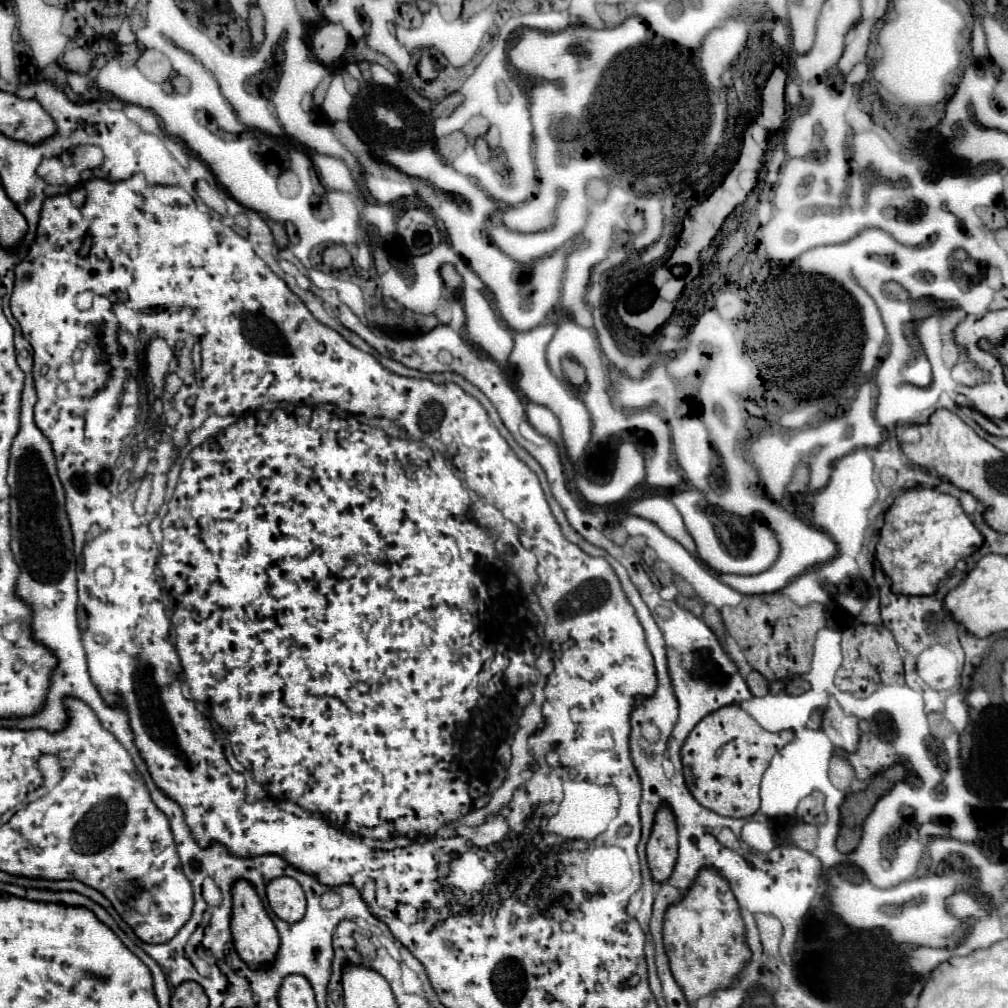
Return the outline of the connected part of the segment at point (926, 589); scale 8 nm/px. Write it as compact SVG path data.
M914 487L898 495L886 511L876 559L880 561L882 571L890 577L894 593L928 595L936 591L938 581L956 565L956 561L968 557L982 545L982 541L980 531L966 517L956 497L934 489Z

